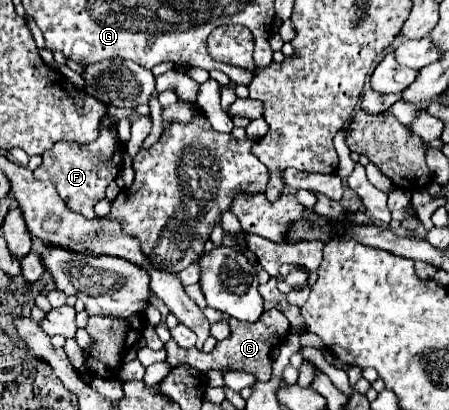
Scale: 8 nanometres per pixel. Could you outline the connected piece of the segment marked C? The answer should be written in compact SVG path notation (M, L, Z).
M277 309L266 310L258 322L250 324L250 322L240 322L240 320L230 320L228 322L230 328L232 328L232 336L218 342L214 346L214 350L210 353L205 353L198 348L190 348L190 350L182 350L174 344L174 340L170 338L166 342L166 352L168 352L168 358L166 362L170 366L178 366L178 364L188 364L188 366L194 366L196 370L200 372L208 372L208 370L216 370L216 368L226 368L226 366L232 366L234 370L248 370L252 374L256 374L258 380L270 380L272 376L272 360L270 360L270 350L274 346L280 346L286 336L288 336L288 330L290 330L290 322L286 320L286 316Z

